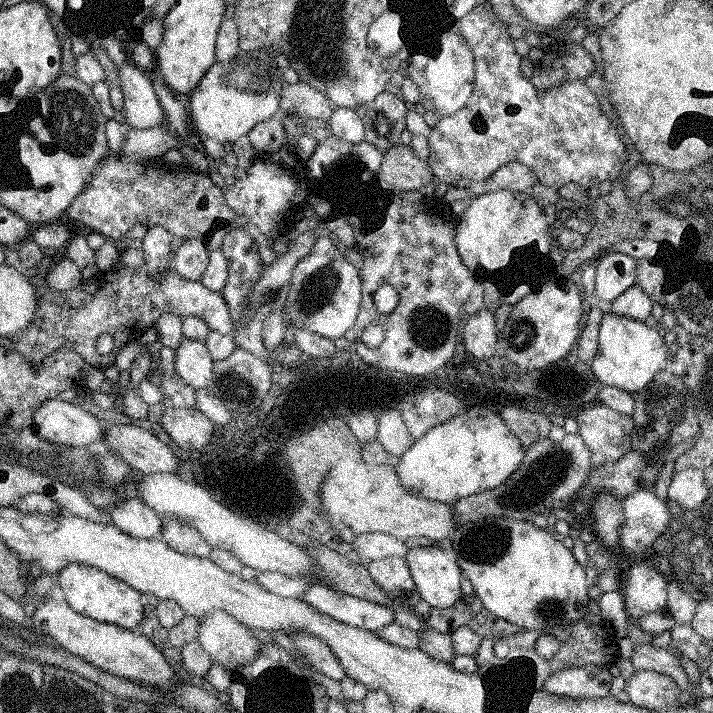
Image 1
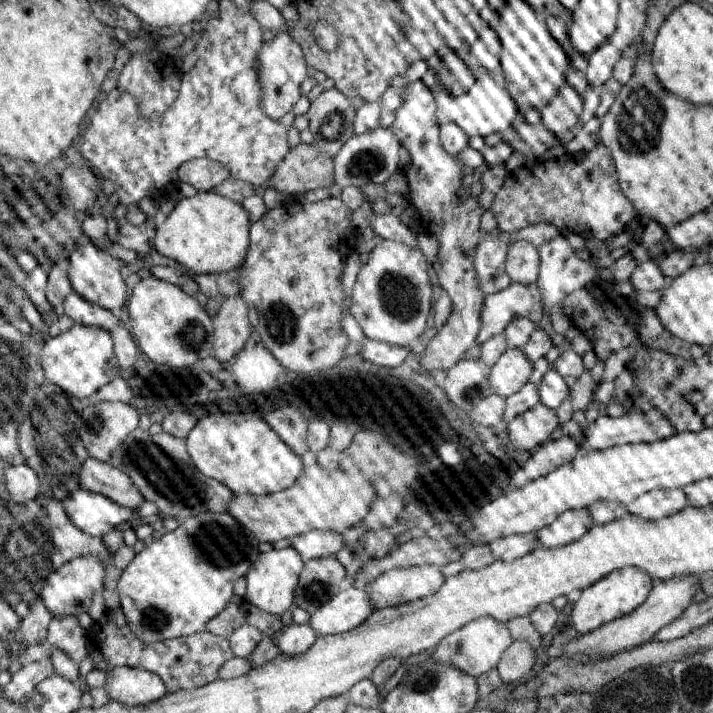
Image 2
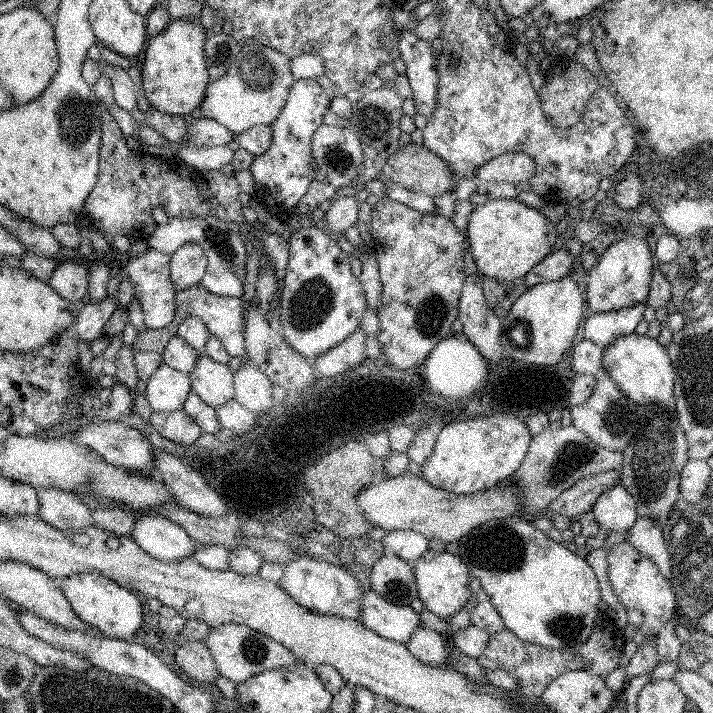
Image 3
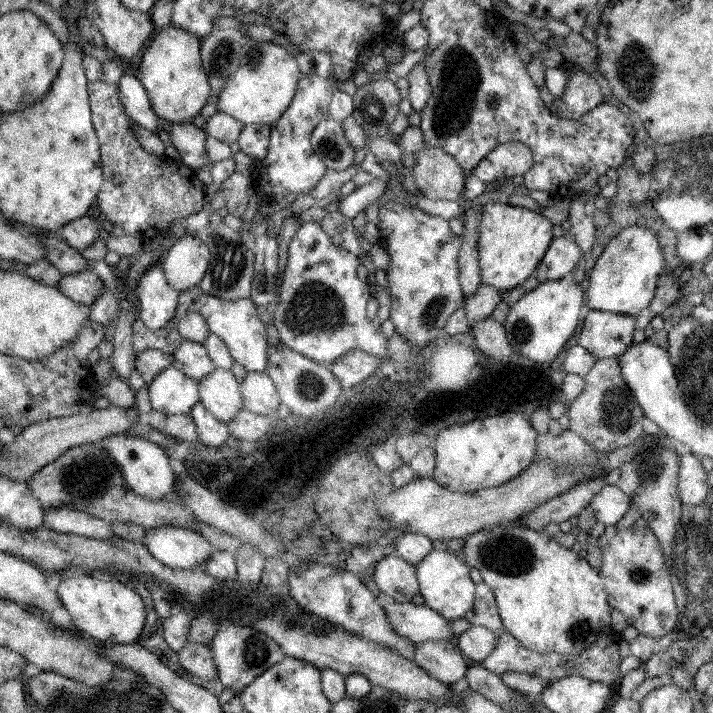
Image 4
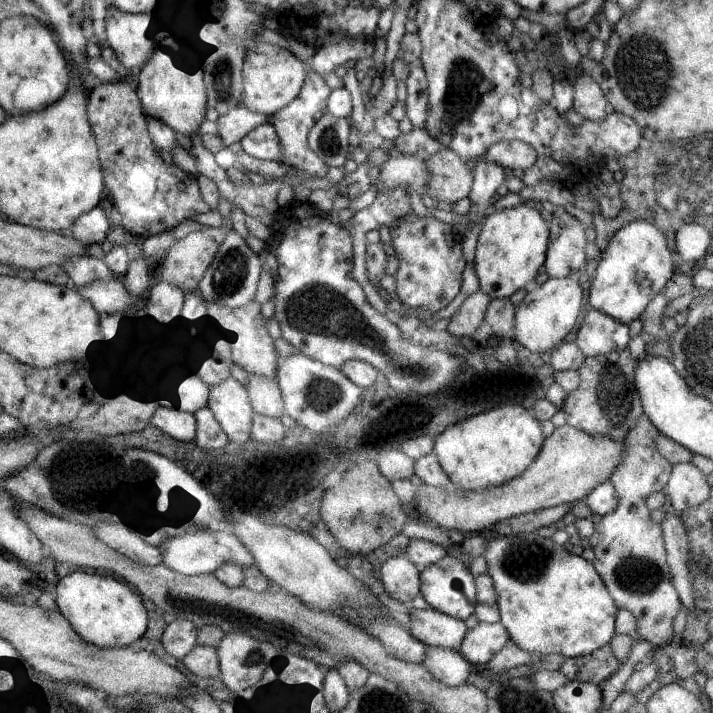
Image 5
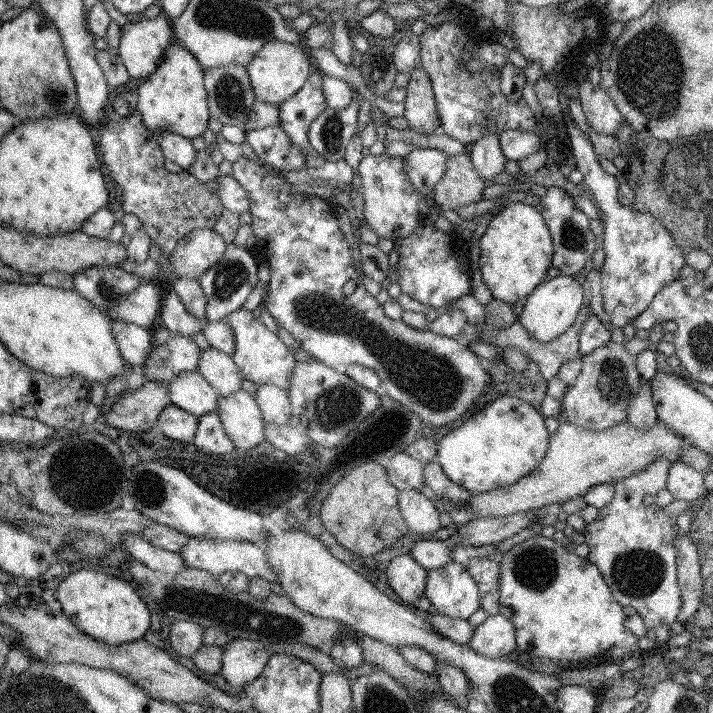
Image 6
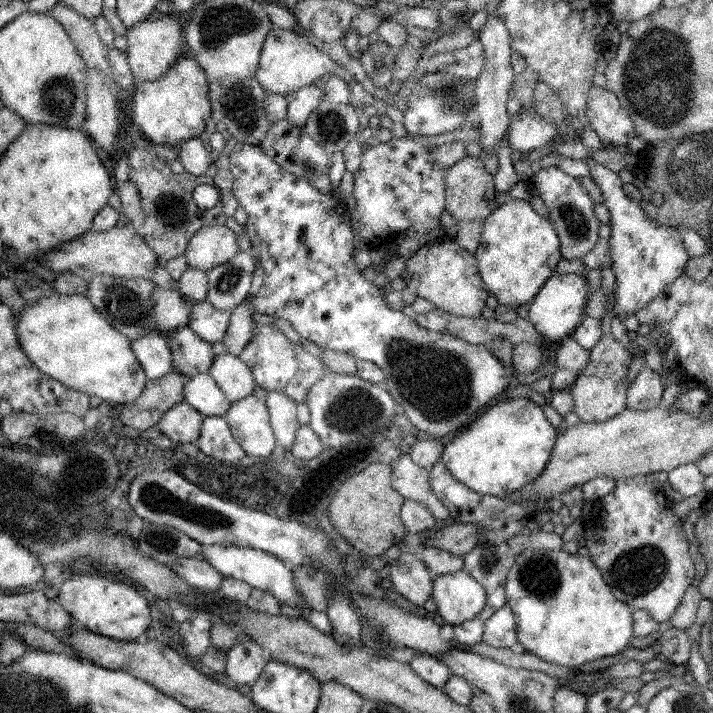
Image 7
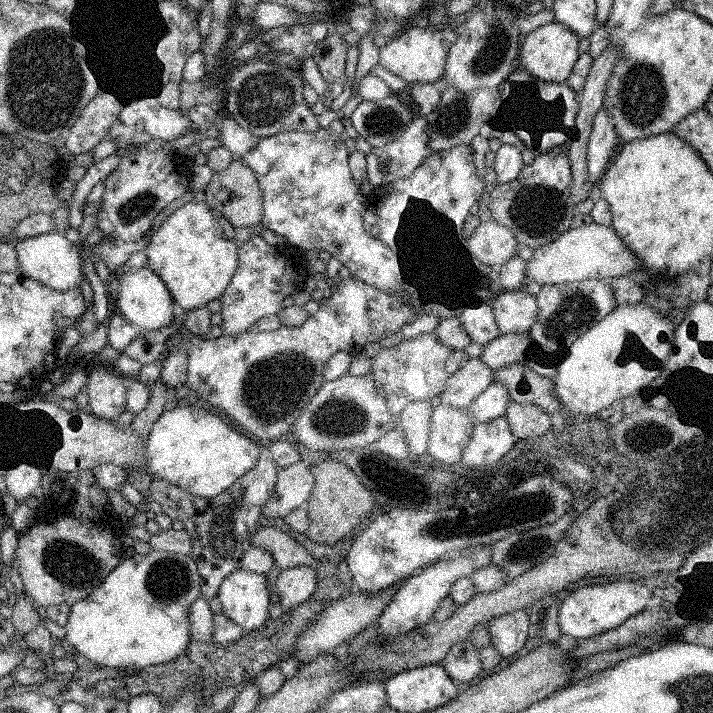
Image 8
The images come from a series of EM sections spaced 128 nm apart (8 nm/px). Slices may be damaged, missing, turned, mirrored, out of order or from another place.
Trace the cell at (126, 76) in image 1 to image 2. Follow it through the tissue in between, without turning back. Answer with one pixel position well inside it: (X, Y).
(561, 115)

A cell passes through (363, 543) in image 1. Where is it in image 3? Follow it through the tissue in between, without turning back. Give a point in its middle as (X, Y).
(409, 545)

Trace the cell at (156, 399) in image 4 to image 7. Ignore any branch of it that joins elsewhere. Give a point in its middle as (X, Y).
(203, 393)

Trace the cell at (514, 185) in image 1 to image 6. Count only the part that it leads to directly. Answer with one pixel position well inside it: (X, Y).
(516, 145)

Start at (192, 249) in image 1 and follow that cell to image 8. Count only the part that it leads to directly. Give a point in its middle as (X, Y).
(489, 243)

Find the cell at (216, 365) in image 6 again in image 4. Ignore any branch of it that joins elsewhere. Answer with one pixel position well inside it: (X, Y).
(191, 358)

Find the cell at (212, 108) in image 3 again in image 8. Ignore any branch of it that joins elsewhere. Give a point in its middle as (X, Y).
(418, 55)

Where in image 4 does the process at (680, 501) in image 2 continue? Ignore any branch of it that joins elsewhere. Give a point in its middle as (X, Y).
(68, 521)

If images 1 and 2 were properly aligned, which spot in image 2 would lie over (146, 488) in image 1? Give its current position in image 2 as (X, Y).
(566, 488)

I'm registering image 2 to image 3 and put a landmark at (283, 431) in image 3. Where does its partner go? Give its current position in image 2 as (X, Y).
(429, 431)

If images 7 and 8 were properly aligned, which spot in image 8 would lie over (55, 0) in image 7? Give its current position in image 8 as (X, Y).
(657, 0)

